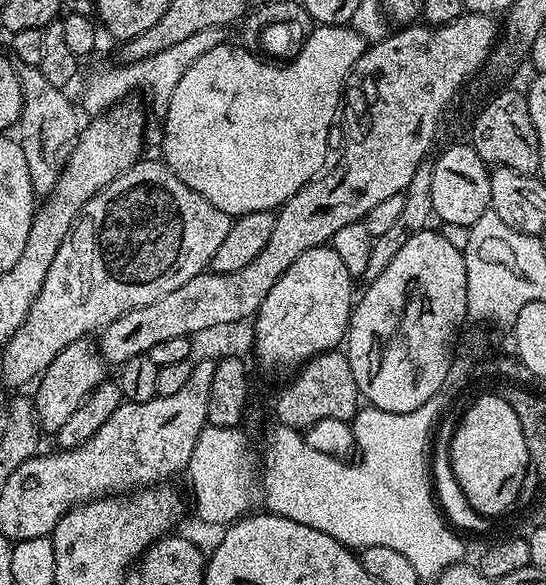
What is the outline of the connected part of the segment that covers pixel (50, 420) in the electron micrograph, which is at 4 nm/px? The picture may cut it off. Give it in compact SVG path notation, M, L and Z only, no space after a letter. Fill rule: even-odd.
M90 337L81 340L73 340L69 348L57 352L57 356L51 361L43 373L37 379L39 391L33 394L35 403L35 417L41 423L42 429L54 432L73 416L73 412L94 392L108 377L108 363L103 361L103 355L99 352L99 347Z

